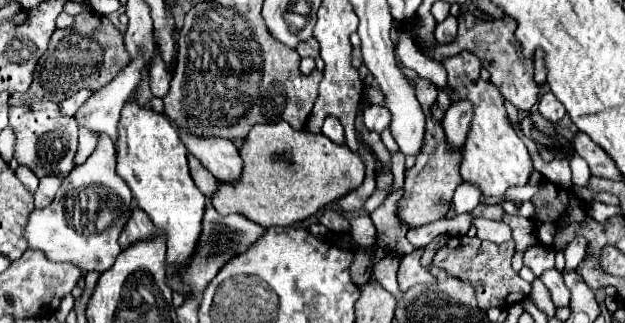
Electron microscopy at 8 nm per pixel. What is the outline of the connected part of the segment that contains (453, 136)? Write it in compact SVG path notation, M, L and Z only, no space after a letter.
M459 102L447 108L441 126L445 132L445 142L449 144L451 150L459 150L463 146L469 122L471 122L471 102Z

